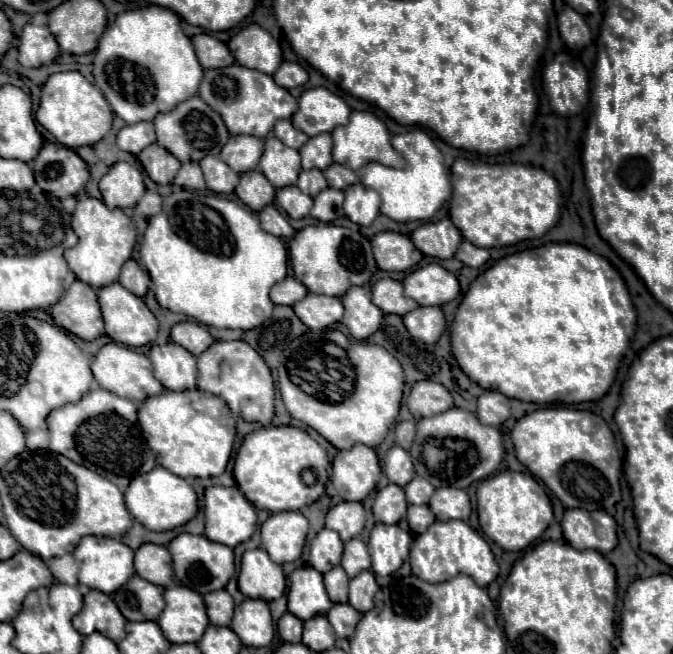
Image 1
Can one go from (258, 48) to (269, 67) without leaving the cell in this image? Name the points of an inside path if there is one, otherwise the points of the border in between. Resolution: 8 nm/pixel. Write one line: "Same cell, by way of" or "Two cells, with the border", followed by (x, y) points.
Same cell, by way of (269, 56)

